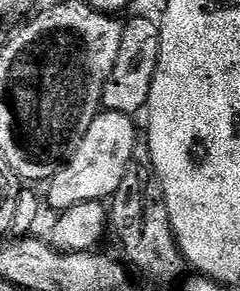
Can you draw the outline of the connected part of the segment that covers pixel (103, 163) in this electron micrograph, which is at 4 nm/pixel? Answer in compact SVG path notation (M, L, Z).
M101 111L88 128L72 159L53 177L48 188L47 205L55 212L63 212L80 202L111 199L124 174L133 163L137 151L135 119L119 112Z

